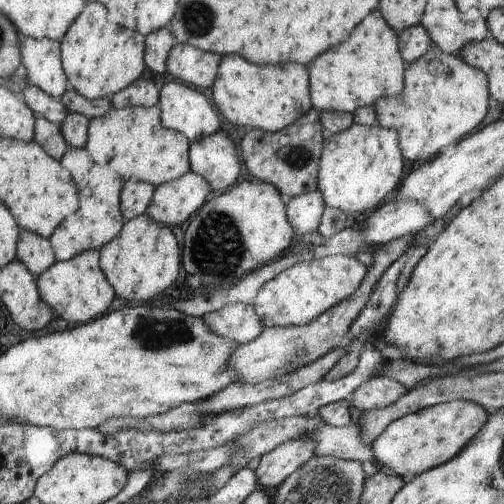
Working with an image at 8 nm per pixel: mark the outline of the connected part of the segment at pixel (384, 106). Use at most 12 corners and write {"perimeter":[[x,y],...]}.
{"perimeter":[[432,43],[380,126],[404,158],[430,162],[474,132],[488,76]]}

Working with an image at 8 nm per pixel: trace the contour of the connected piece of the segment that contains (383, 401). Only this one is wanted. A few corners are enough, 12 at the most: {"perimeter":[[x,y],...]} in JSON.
{"perimeter":[[388,376],[370,378],[350,397],[370,412],[394,404],[408,390]]}

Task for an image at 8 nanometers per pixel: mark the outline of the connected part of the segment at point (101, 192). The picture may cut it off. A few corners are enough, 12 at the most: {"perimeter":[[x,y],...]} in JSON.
{"perimeter":[[85,148],[59,161],[84,176],[81,206],[52,236],[59,261],[123,231],[125,180]]}

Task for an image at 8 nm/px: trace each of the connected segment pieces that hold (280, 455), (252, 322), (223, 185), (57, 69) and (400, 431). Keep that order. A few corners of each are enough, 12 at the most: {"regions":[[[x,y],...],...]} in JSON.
{"regions":[[[316,442],[276,446],[254,470],[260,488],[275,490],[314,456]],[[230,303],[202,316],[238,345],[265,330],[253,304]],[[222,131],[191,144],[191,172],[225,192],[242,172]],[[22,37],[28,84],[54,98],[70,88],[62,43]],[[450,400],[394,420],[371,443],[402,478],[444,465],[487,422]]]}

